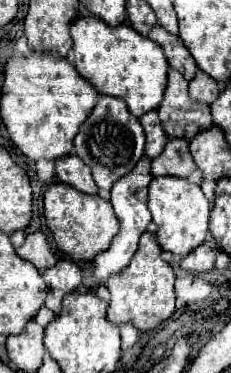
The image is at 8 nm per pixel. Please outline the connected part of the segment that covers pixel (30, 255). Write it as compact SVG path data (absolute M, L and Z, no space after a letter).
M43 232L29 234L29 236L25 238L25 244L17 250L17 254L19 254L23 260L31 262L39 272L55 266L55 262L57 262L57 256L51 252L51 248L49 248L47 238L45 238Z

